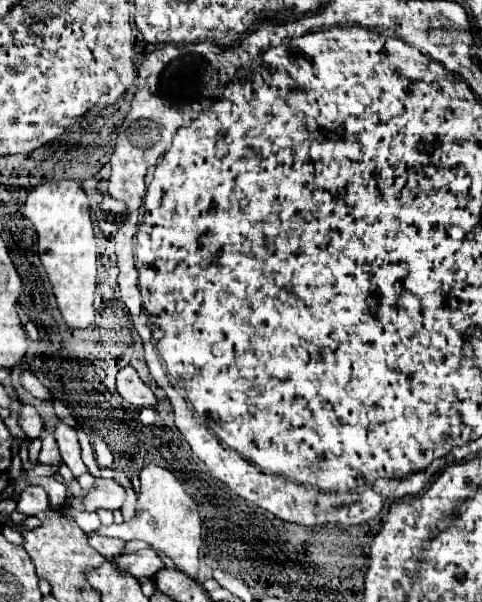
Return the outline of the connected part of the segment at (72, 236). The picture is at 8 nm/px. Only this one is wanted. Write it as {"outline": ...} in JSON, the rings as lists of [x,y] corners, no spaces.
{"outline":[[[46,180],[42,184],[36,184],[28,190],[26,198],[26,210],[24,216],[30,218],[34,224],[36,236],[38,236],[38,254],[42,260],[42,266],[48,274],[48,280],[52,284],[58,308],[62,312],[62,318],[70,328],[86,328],[94,322],[94,292],[96,292],[96,238],[92,228],[92,210],[88,202],[88,194],[82,188],[82,182],[78,180]]]}

